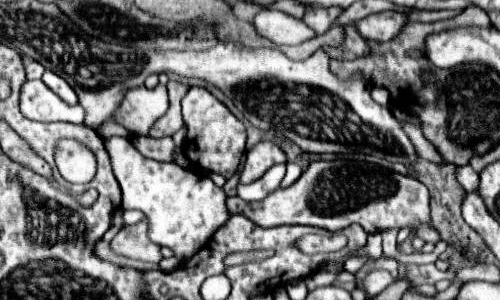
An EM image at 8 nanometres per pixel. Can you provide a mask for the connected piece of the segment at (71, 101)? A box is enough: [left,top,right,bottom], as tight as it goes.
[42,71,78,105]

